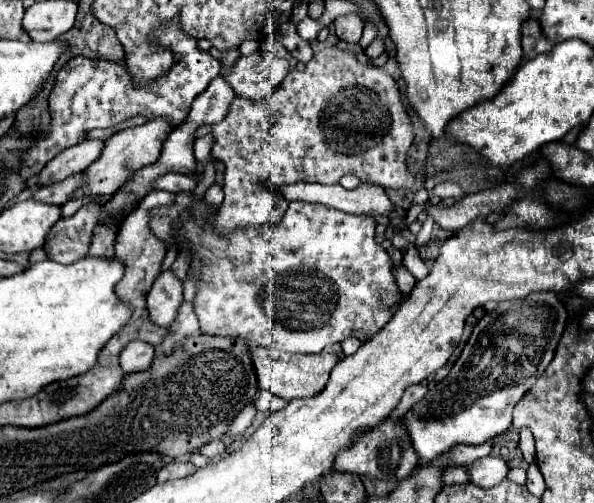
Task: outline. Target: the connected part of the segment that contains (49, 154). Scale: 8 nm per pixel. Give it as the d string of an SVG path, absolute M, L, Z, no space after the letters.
M170 24L166 30L160 30L157 34L157 44L170 48L174 54L182 54L182 60L176 62L166 74L152 80L148 86L134 86L124 62L108 62L108 60L90 60L84 56L76 56L58 72L56 84L50 92L50 116L52 126L48 128L48 134L44 138L38 138L28 148L28 154L20 158L20 174L24 178L34 176L42 170L46 162L50 162L58 152L80 144L86 140L86 134L94 128L114 128L116 124L132 118L132 116L146 116L146 118L172 118L172 128L180 126L184 118L188 118L188 110L198 94L202 94L208 88L208 82L220 74L220 62L210 56L210 52L200 52L196 48L196 38L184 36L184 32L178 30L178 26Z

